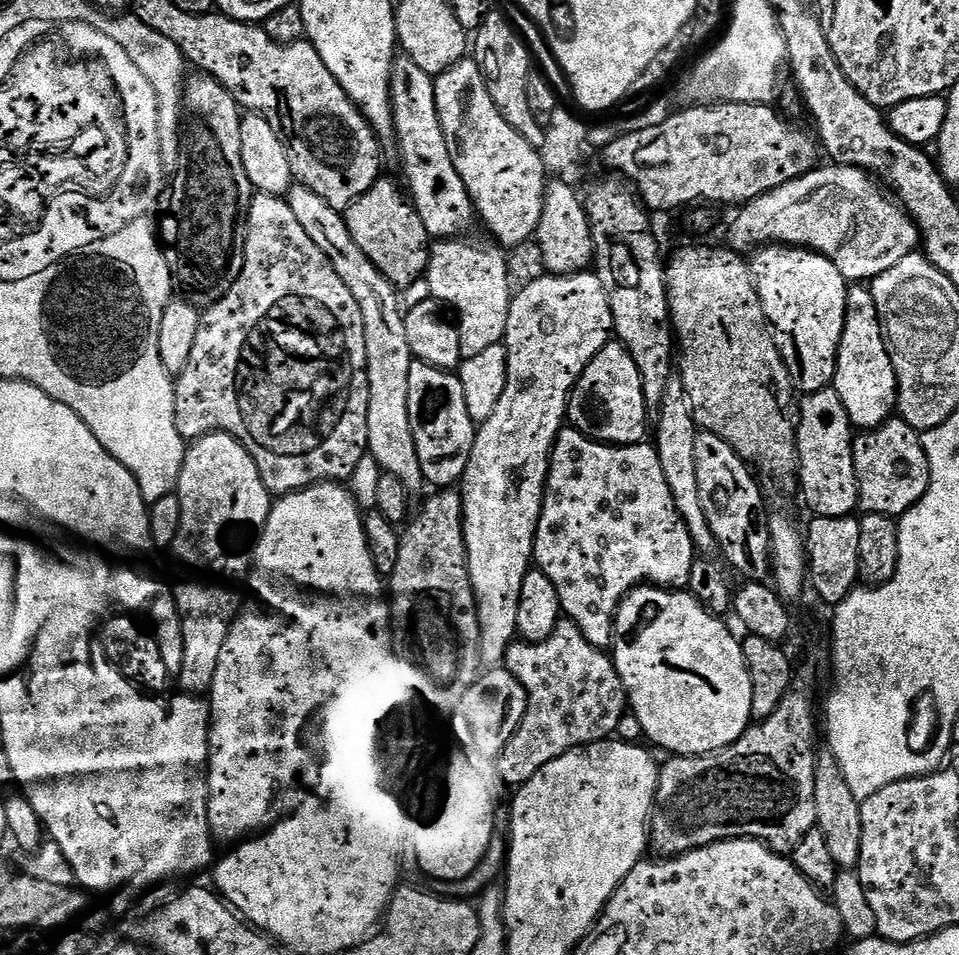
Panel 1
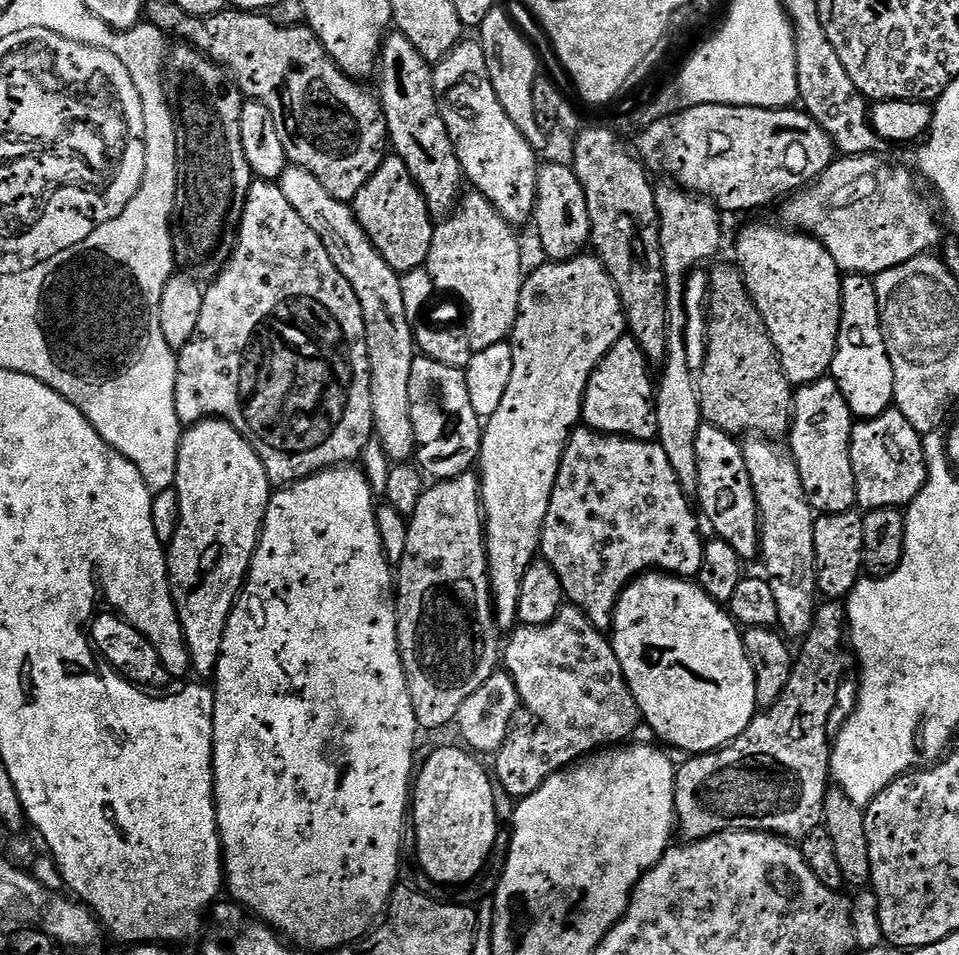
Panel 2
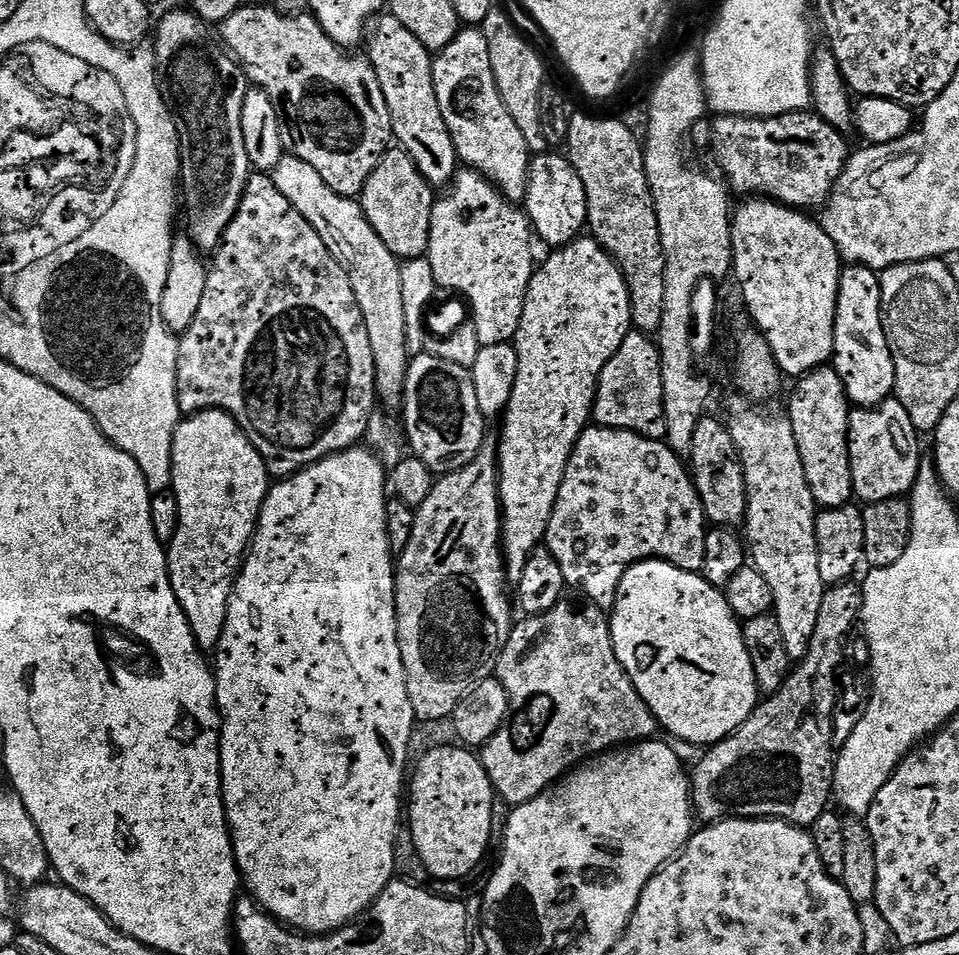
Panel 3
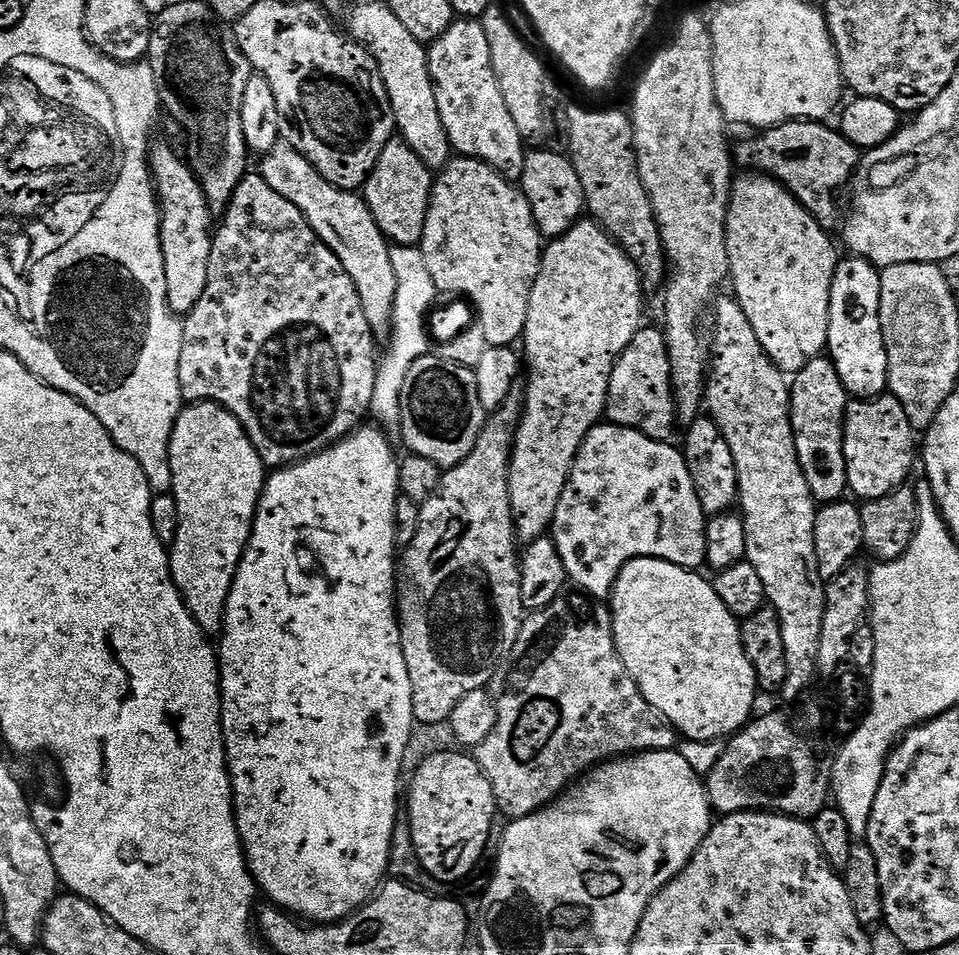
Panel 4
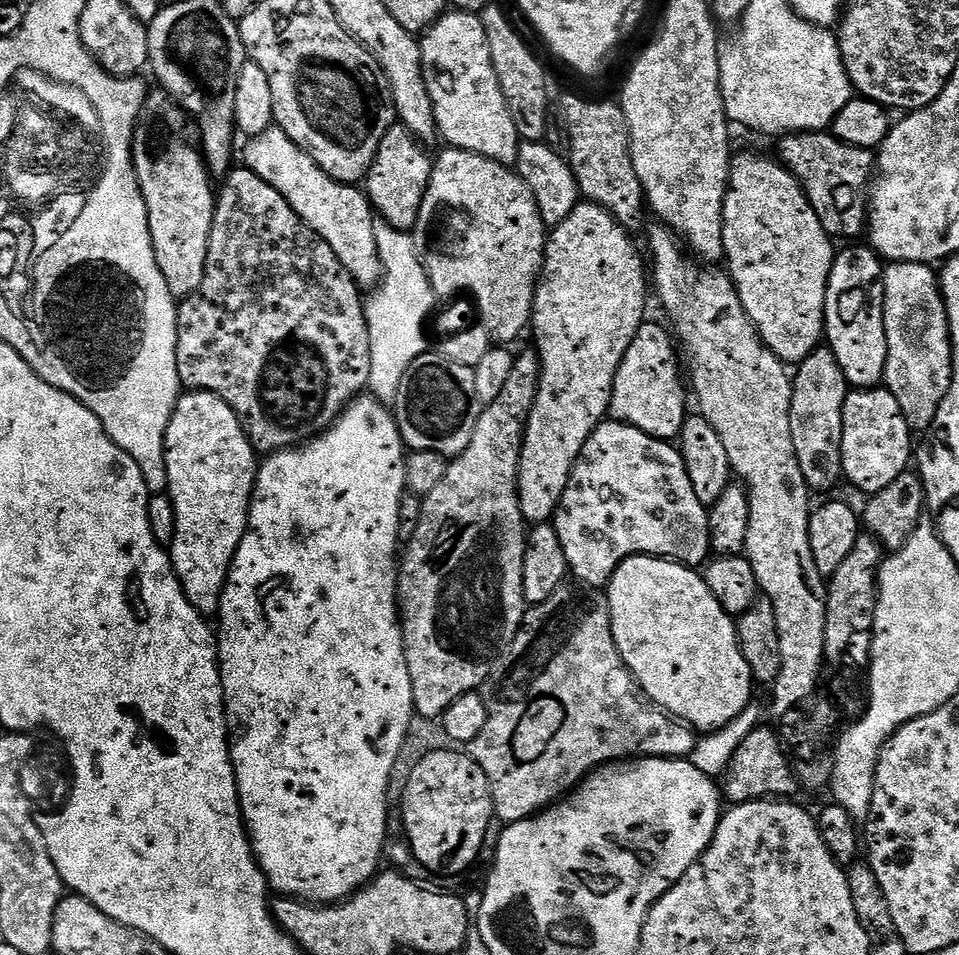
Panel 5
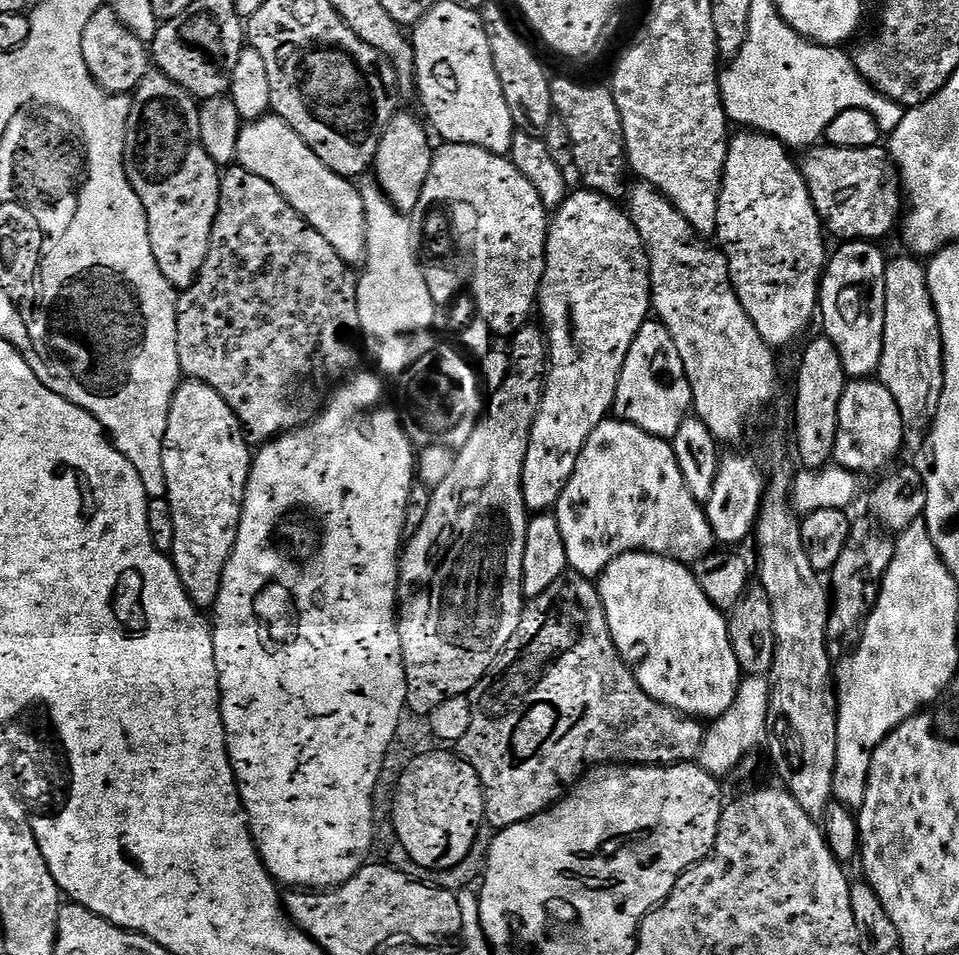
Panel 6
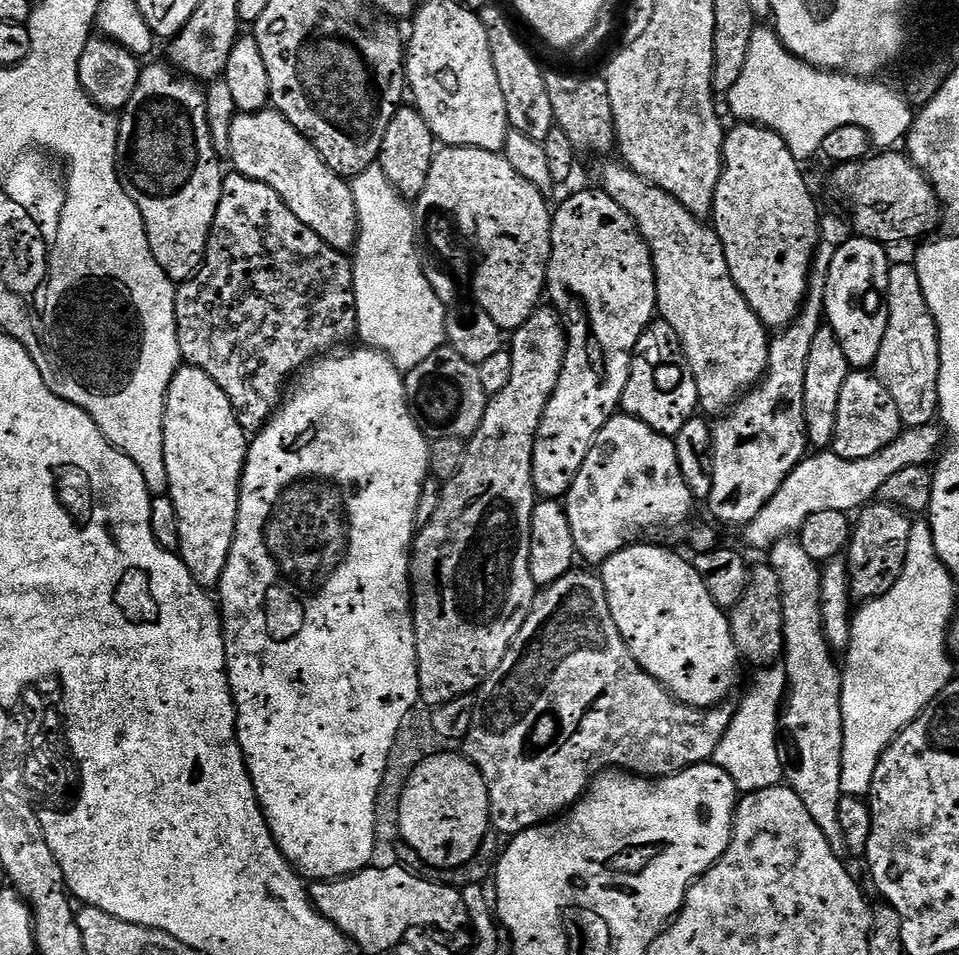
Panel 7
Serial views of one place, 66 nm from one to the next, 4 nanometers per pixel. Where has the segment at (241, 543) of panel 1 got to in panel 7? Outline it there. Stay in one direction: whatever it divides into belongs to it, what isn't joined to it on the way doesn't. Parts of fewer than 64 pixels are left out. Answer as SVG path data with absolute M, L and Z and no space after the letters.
M187 366L177 368L164 403L167 495L172 497L174 510L178 510L178 534L180 535L178 555L190 570L194 582L205 590L215 589L226 570L226 562L232 549L238 522L240 479L244 473L249 443L249 437L242 430L236 412L230 406L230 398L222 394L218 382L214 382L210 374L197 368Z

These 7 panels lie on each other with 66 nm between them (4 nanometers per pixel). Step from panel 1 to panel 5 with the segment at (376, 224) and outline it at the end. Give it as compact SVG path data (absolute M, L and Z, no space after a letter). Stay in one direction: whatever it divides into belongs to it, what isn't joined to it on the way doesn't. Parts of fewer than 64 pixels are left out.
M392 124L390 130L386 130L386 138L382 138L378 146L378 154L366 177L366 195L375 215L402 232L411 233L412 227L421 223L422 198L426 198L434 163L428 152L429 149L404 124Z

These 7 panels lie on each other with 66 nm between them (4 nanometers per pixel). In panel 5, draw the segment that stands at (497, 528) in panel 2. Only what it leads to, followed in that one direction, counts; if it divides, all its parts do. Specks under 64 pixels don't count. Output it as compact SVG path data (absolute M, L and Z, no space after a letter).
M581 202L577 204L574 210L561 222L555 225L547 233L546 243L544 246L544 266L540 269L540 278L536 282L536 297L532 303L532 322L530 332L536 335L535 351L540 354L540 389L536 395L534 406L530 410L528 425L524 431L524 445L520 451L520 473L518 474L518 486L520 488L520 509L524 515L525 521L529 525L549 523L556 515L556 508L560 505L562 494L566 490L566 482L572 473L572 467L576 464L578 454L582 446L590 438L592 431L608 416L608 403L612 397L612 387L614 378L618 374L618 366L630 346L634 342L634 334L645 323L644 303L650 296L650 276L646 271L646 260L640 257L640 252L636 249L636 244L631 240L629 229L624 228L615 218L600 207L599 204L591 202Z

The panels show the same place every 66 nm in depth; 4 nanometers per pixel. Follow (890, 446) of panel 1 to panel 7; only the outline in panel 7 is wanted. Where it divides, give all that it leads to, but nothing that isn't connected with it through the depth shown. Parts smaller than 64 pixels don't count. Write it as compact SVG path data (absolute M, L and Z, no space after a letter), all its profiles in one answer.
M849 371L842 386L842 398L838 398L838 418L831 451L847 460L870 458L890 446L890 442L894 442L901 431L898 406L894 406L890 390L886 390L886 386L882 386L880 379L871 371Z

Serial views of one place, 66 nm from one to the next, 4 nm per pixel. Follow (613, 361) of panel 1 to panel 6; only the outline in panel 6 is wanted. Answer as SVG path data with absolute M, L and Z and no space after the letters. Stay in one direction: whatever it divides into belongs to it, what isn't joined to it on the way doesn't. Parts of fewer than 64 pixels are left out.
M649 318L638 330L626 354L622 374L618 378L618 390L612 403L611 415L617 420L624 420L628 424L646 430L646 434L657 436L659 440L671 442L678 434L678 426L682 426L682 422L688 419L692 411L692 387L686 378L686 366L682 366L682 354L678 354L678 346L674 346L670 330L666 330L660 319Z

